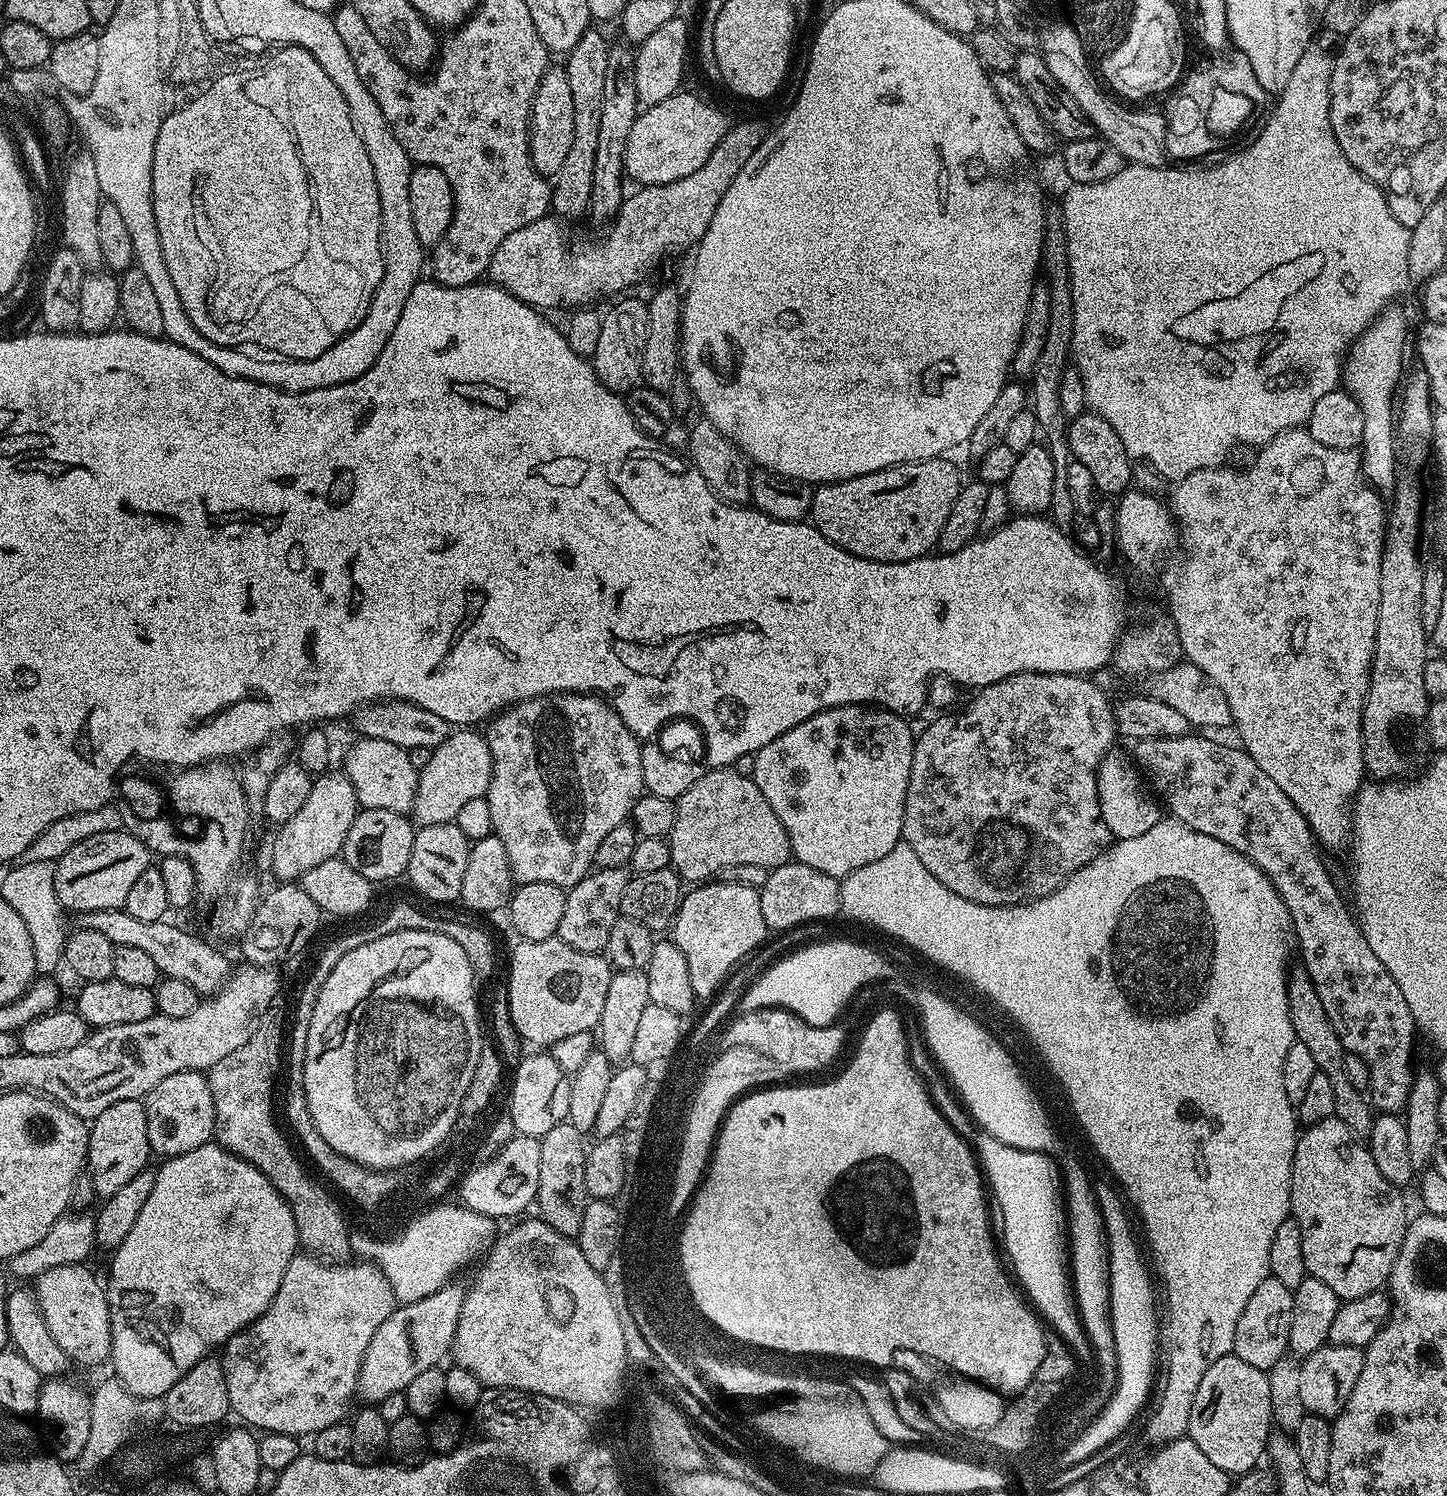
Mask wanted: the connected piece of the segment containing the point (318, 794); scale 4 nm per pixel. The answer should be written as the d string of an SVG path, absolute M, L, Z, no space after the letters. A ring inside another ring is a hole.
M329 770L321 772L315 777L310 786L310 795L306 797L306 803L302 810L290 818L290 822L279 825L276 841L272 844L272 872L280 882L296 882L306 874L306 870L314 870L314 866L327 860L335 860L343 853L346 834L350 834L350 825L354 823L356 813L360 808L358 798L354 794L354 786L350 778L343 771Z

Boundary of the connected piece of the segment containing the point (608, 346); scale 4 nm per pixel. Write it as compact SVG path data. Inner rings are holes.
M628 294L617 299L612 309L603 313L598 346L590 358L592 369L612 392L627 394L641 383L642 350L646 350L648 305L643 299Z

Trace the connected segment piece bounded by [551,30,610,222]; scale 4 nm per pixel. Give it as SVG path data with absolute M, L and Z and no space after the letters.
M590 30L578 38L578 46L566 53L562 67L570 81L570 95L574 101L574 139L562 166L556 171L552 186L552 207L561 221L587 217L590 206L590 190L594 186L594 157L598 151L598 125L602 118L602 101L606 99L606 62L610 40L602 33Z

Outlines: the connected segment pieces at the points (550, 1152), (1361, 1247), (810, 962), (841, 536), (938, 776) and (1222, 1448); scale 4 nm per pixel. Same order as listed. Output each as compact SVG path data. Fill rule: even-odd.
M565 1122L546 1130L544 1136L539 1137L542 1146L541 1169L538 1178L538 1190L536 1208L539 1209L539 1217L547 1222L556 1233L563 1236L575 1237L578 1230L586 1223L586 1206L590 1204L590 1197L584 1183L584 1153L586 1151L585 1137L570 1122Z
M1331 1116L1317 1124L1307 1125L1296 1137L1290 1213L1291 1219L1298 1222L1298 1230L1302 1230L1305 1273L1318 1278L1318 1282L1326 1282L1342 1302L1381 1291L1394 1270L1398 1250L1410 1223L1404 1195L1401 1189L1393 1188L1386 1178L1382 1178L1367 1143L1358 1139L1346 1122Z
M828 940L825 944L806 947L797 947L791 954L777 959L756 977L743 996L744 1012L792 1004L796 1012L804 1012L804 1016L808 1016L813 1023L824 1023L824 1020L832 1020L832 1016L836 1016L836 1012L848 1000L848 992L852 992L852 988L856 988L860 980L868 980L868 976L880 974L880 960L872 956L872 947L867 943Z
M948 458L899 464L874 474L819 485L812 493L810 520L827 540L850 554L870 558L874 562L910 562L919 556L929 555L939 545L942 526L946 526L950 506L954 506L954 498L958 498L961 487L960 472Z
M1023 672L1022 674L1014 674L1010 678L1002 678L1002 682L994 682L990 686L979 689L975 693L976 696L961 712L956 712L953 716L950 714L940 714L937 720L933 719L926 726L926 734L915 737L914 754L912 755L912 765L910 766L910 786L906 790L906 802L904 803L904 817L902 818L902 840L910 846L910 850L914 850L914 854L918 854L922 866L926 866L926 870L930 870L930 874L934 874L934 878L938 878L938 882L942 882L945 890L958 894L962 898L966 898L970 902L978 902L986 906L1006 906L1007 904L1022 904L1037 896L1048 896L1055 888L1060 887L1068 879L1072 877L1076 871L1082 866L1086 866L1094 858L1098 858L1098 854L1102 854L1110 843L1110 835L1107 830L1106 823L1102 820L1102 813L1099 809L1098 802L1098 786L1096 785L1096 771L1099 770L1099 764L1102 762L1108 752L1113 751L1115 740L1118 740L1116 730L1116 714L1114 711L1113 701L1108 701L1108 696L1095 684L1095 679L1089 678L1084 674L1046 674L1045 672Z
M1234 1355L1223 1356L1218 1358L1218 1362L1214 1362L1214 1366L1210 1366L1210 1370L1206 1370L1205 1376L1202 1378L1201 1384L1198 1385L1198 1394L1194 1394L1194 1406L1190 1406L1190 1422L1188 1423L1187 1439L1194 1442L1194 1446L1198 1446L1198 1450L1202 1450L1202 1454L1206 1454L1206 1458L1210 1458L1210 1462L1214 1462L1214 1466L1218 1466L1218 1470L1229 1474L1243 1474L1251 1472L1257 1467L1256 1464L1265 1455L1268 1441L1273 1435L1272 1429L1272 1384L1268 1381L1269 1373L1263 1368L1255 1368L1242 1362L1242 1358Z

